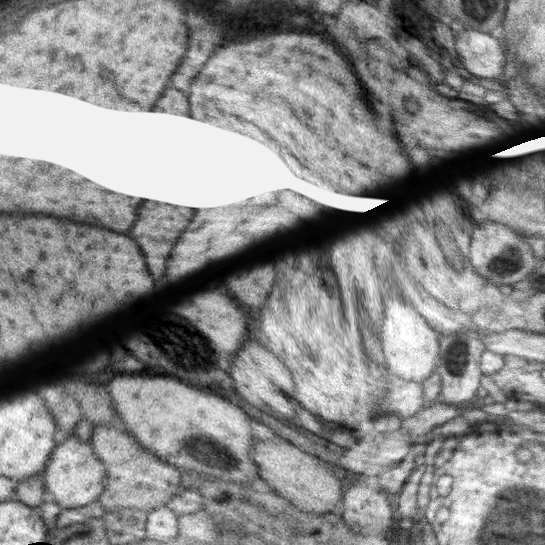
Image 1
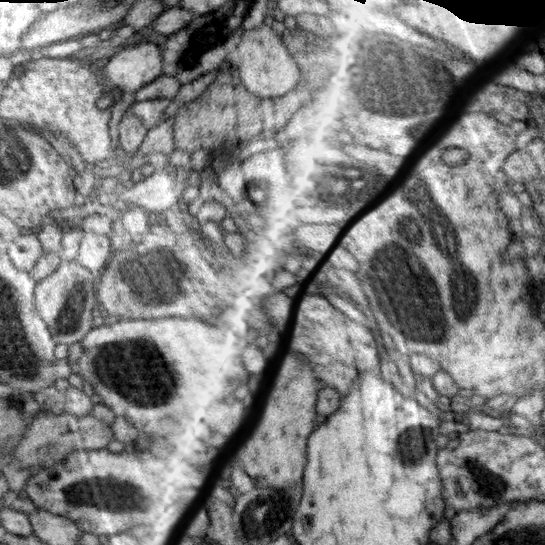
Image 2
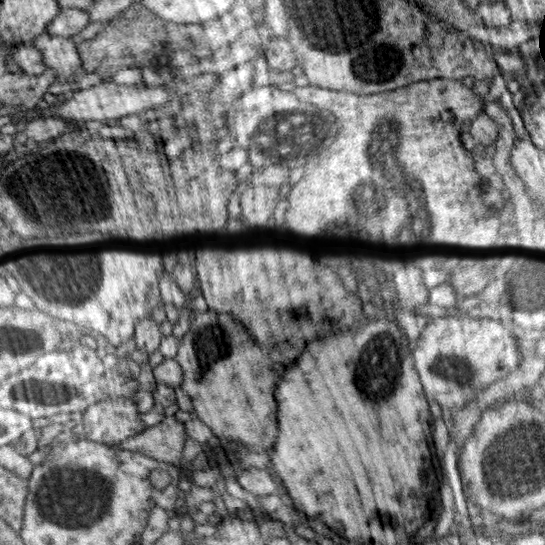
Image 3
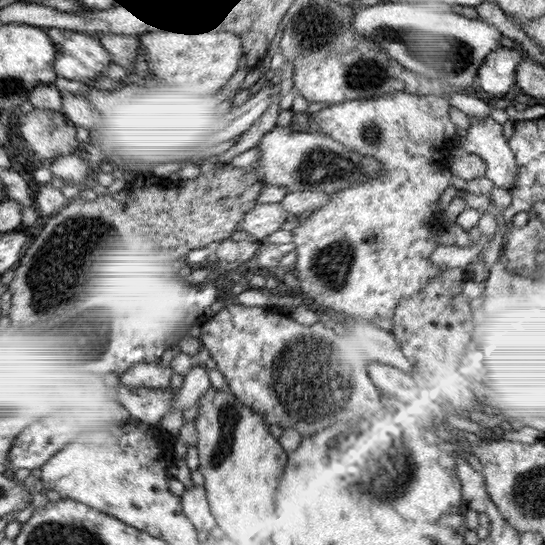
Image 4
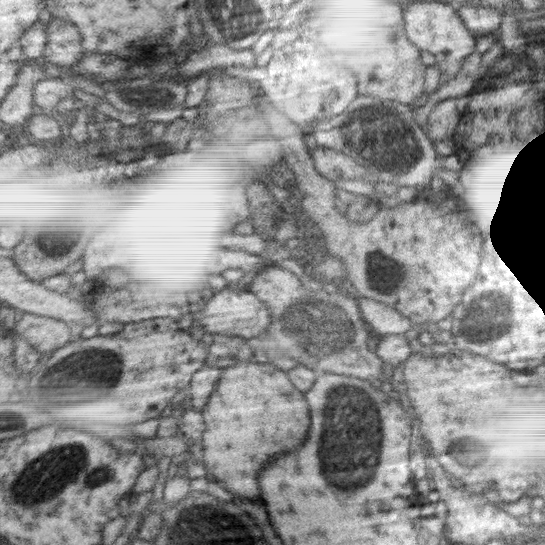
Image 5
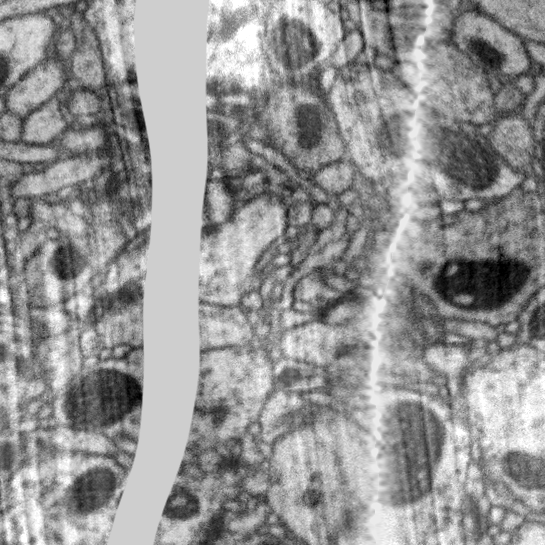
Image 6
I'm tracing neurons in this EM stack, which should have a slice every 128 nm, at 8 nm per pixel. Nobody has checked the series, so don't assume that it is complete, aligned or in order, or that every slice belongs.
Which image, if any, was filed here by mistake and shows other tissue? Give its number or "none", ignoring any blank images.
1

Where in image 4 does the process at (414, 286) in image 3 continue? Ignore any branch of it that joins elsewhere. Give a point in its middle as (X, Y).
(394, 381)

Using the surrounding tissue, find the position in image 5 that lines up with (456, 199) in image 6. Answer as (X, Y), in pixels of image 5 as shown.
(383, 192)

